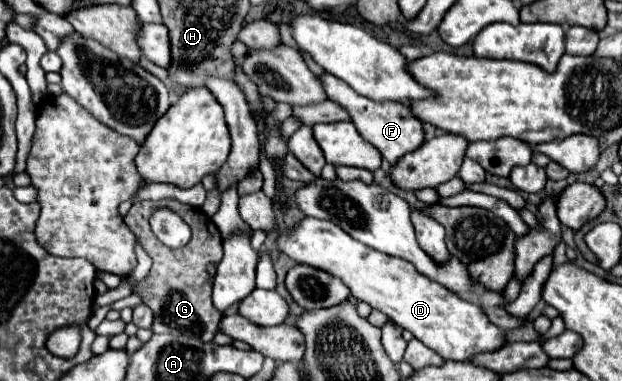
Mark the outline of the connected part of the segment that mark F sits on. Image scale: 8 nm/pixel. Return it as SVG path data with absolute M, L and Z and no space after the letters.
M324 73L318 79L324 87L324 93L326 93L328 101L334 101L334 103L338 103L340 107L344 107L348 111L350 121L354 123L358 133L368 143L372 143L382 153L382 157L386 161L394 163L402 155L406 155L406 153L410 153L410 151L414 151L416 147L422 145L422 141L424 141L422 123L410 115L410 109L404 103L390 103L390 101L376 103L372 99L366 99L364 95L358 95L356 91L350 91L350 87L346 87L346 83L342 83L340 79L334 79L334 75Z

